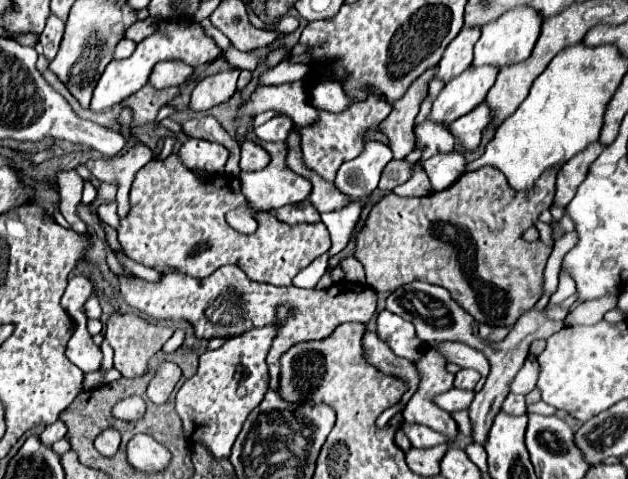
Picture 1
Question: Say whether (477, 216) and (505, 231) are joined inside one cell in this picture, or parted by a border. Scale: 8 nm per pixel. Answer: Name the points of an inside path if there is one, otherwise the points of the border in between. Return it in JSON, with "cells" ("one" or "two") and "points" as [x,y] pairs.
{"cells":"one","points":[[478,214]]}

